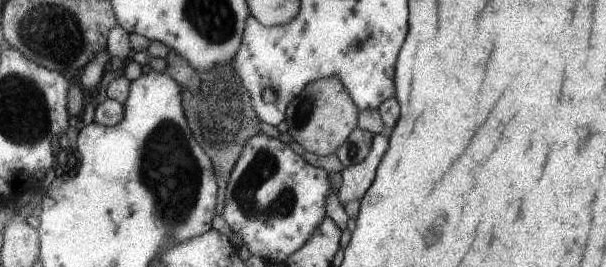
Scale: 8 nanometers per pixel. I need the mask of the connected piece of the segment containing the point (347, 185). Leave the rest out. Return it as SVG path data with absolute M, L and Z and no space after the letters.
M375 134L371 138L370 150L365 159L340 171L340 186L336 192L340 204L345 205L350 200L359 200L364 194L372 182L376 164L384 150L386 150L386 138L382 134Z

